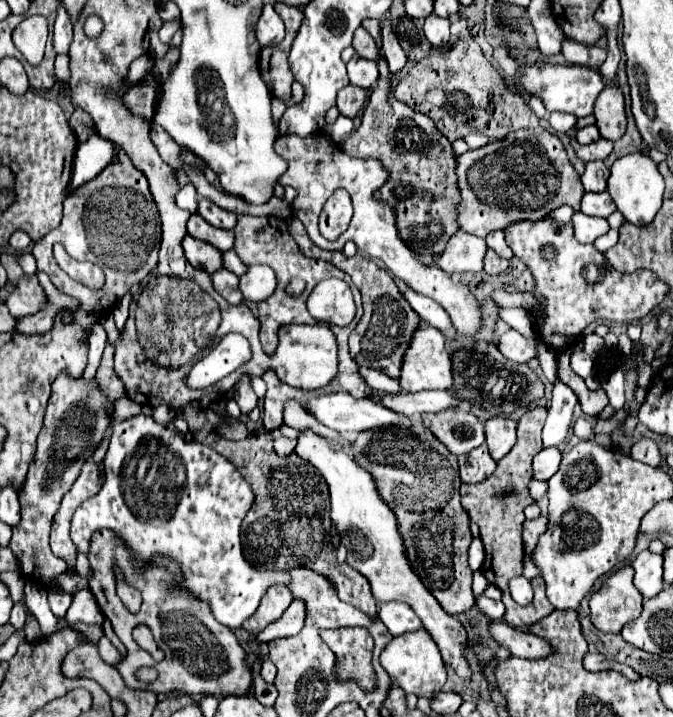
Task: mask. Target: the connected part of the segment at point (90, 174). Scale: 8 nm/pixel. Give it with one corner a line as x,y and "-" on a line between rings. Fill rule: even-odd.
91,135
85,143
79,143
75,151
69,191
97,177
111,163
113,155
115,155
115,145
99,135

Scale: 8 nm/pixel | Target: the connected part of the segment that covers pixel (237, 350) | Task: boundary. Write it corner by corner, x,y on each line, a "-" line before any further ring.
229,333
221,339
221,343
195,367
191,369
191,375
187,377
189,387
209,387
215,381
223,379
231,371
239,369
247,359
251,357
251,349
245,337
239,337
237,333

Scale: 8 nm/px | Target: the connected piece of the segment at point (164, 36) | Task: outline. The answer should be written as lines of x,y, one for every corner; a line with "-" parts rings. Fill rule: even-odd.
165,21
163,27
161,27
161,31
159,31
159,39
161,39
165,45
169,45
177,29
179,29
179,21

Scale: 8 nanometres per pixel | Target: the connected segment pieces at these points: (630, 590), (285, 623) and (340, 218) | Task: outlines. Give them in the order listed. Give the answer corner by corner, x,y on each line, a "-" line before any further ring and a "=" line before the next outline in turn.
625,565
591,595
591,623
603,633
621,633
621,627
641,615
641,593
633,587
633,567
=
295,599
277,623
271,623
271,627
263,629
256,636
258,643
269,643
271,639
299,633
301,627
303,627
303,619
305,619
305,605
299,599
=
344,189
336,190
326,201
319,217
319,231
327,241
339,239
353,215
350,195

